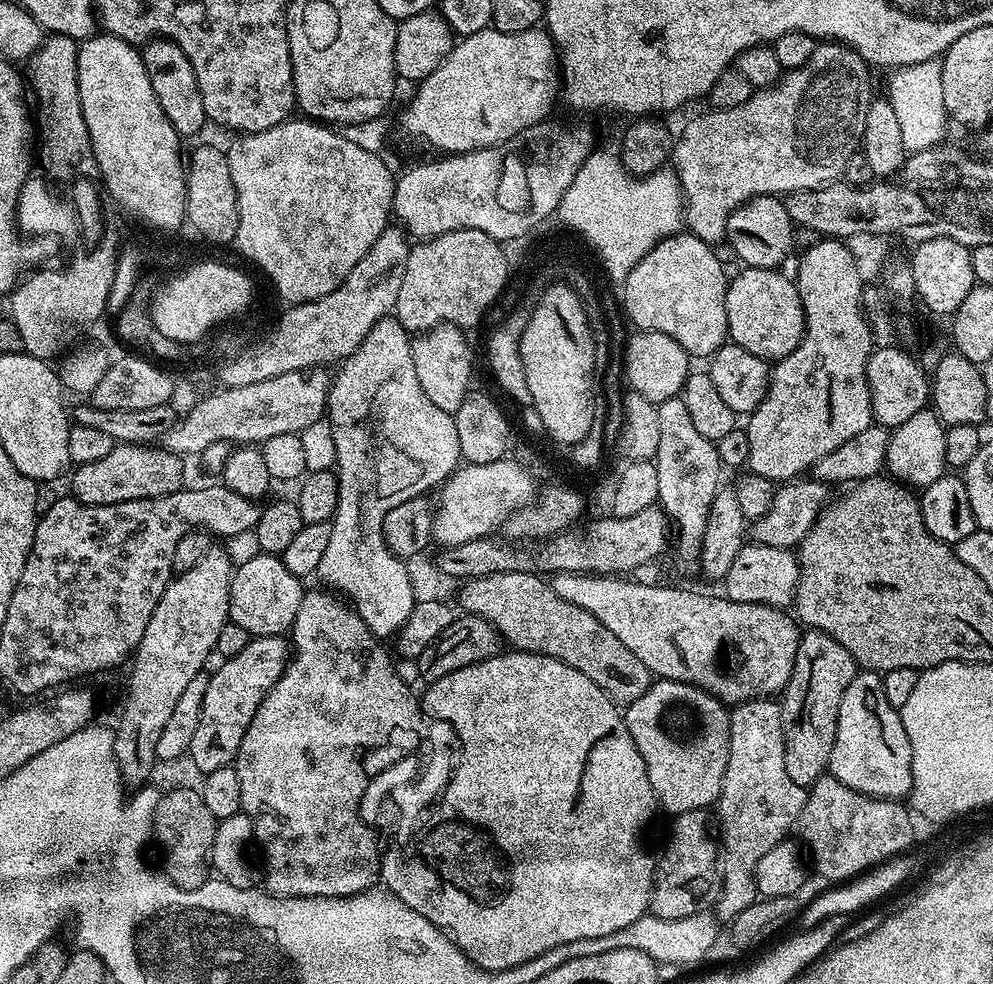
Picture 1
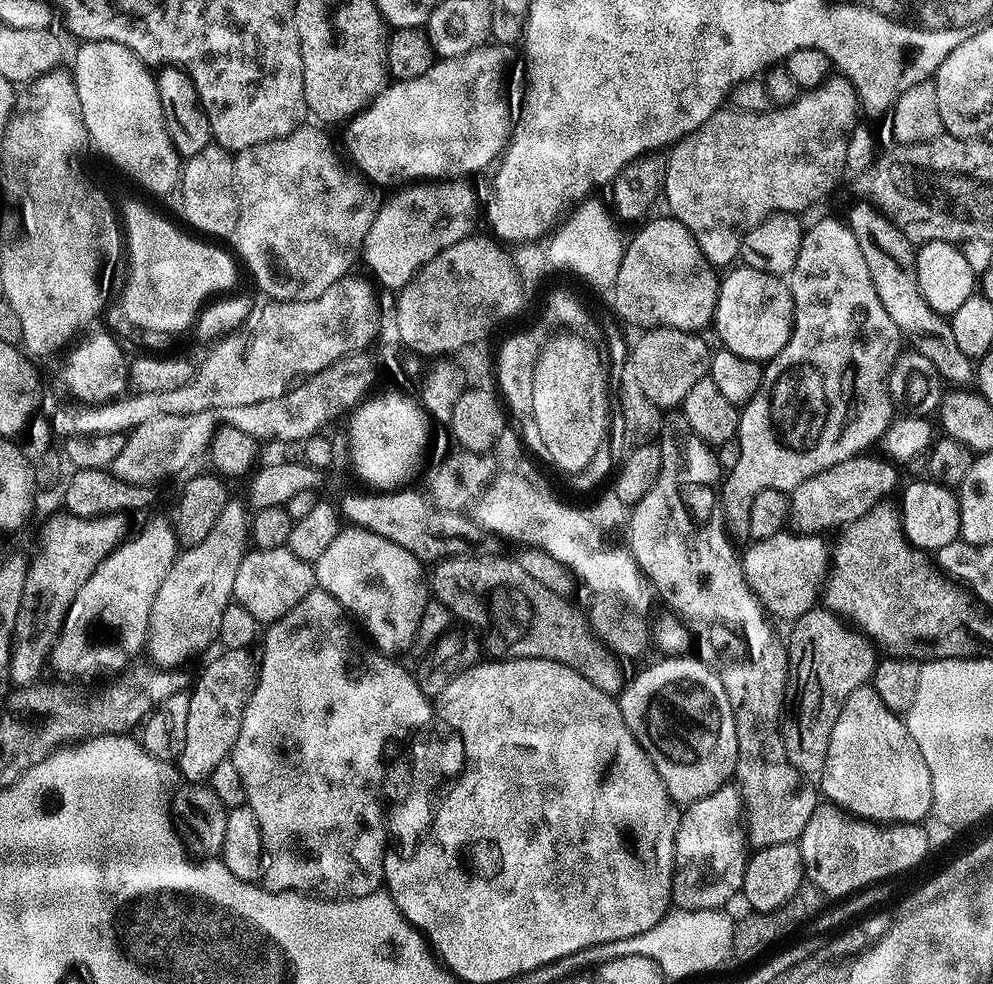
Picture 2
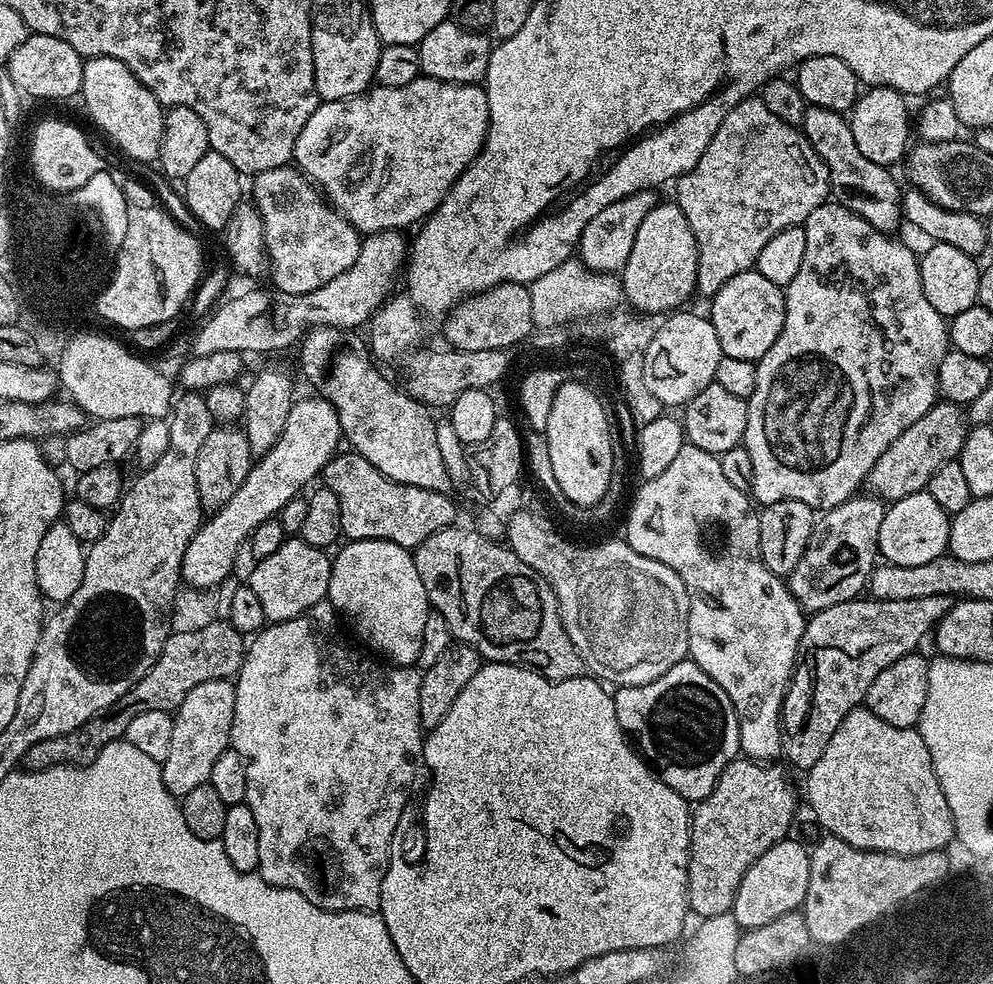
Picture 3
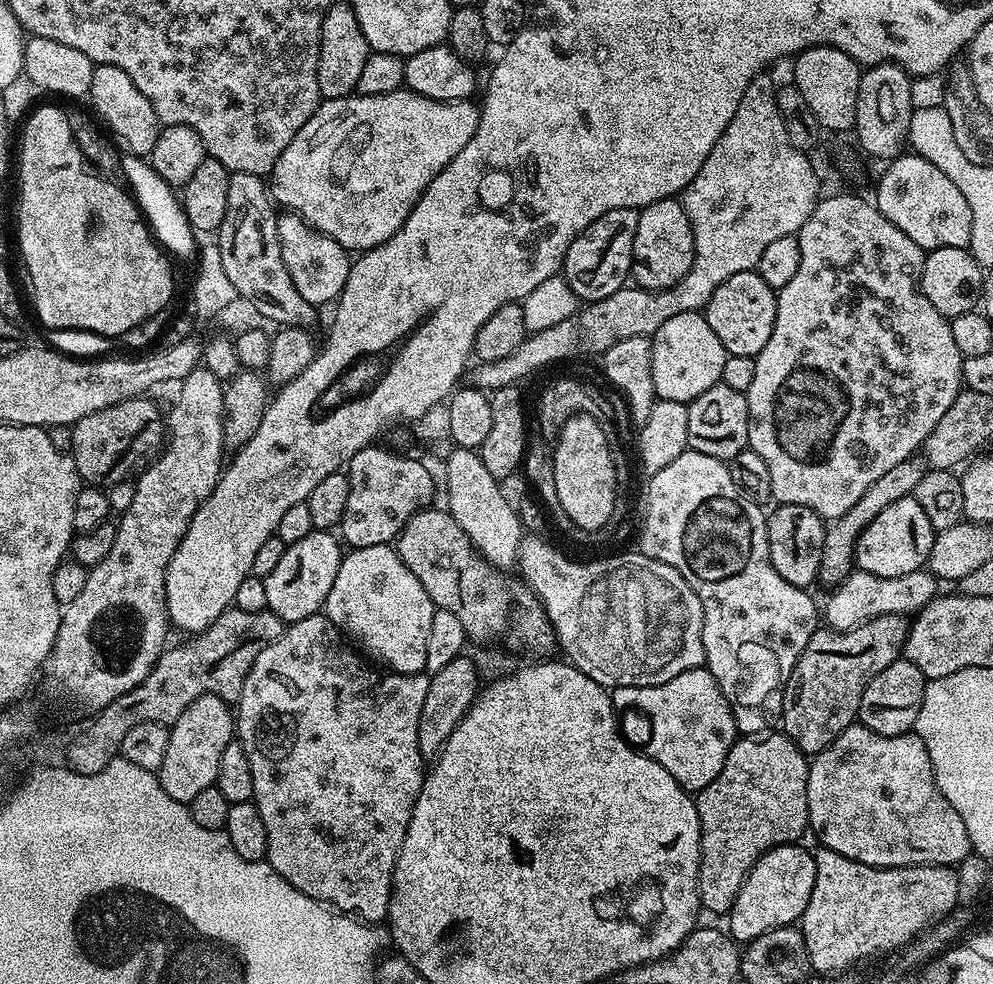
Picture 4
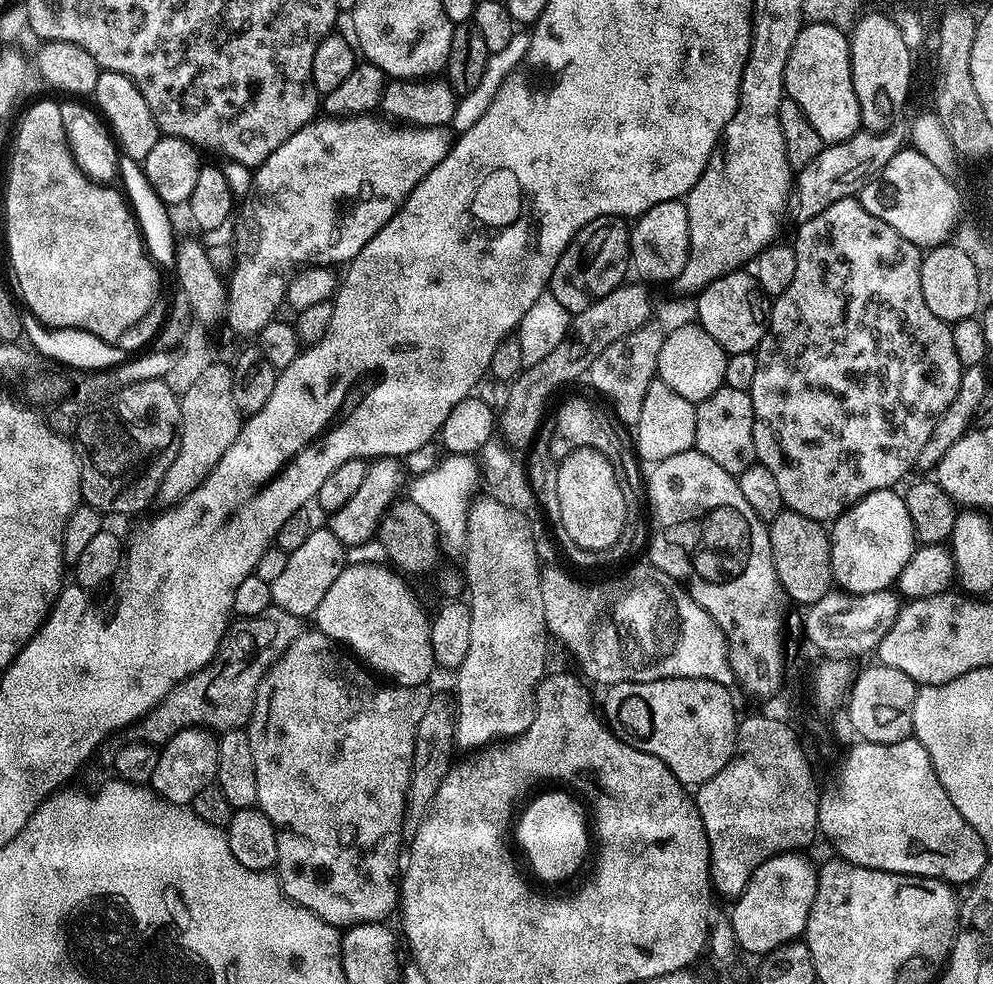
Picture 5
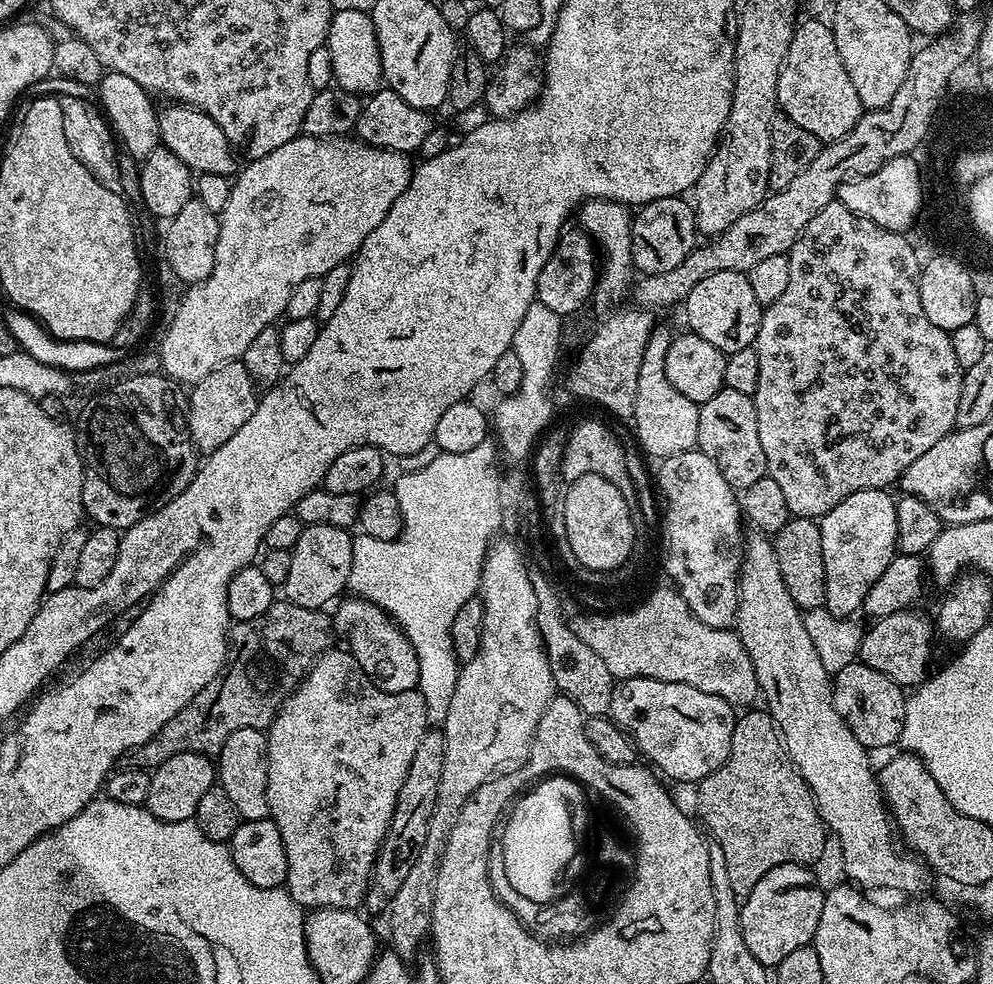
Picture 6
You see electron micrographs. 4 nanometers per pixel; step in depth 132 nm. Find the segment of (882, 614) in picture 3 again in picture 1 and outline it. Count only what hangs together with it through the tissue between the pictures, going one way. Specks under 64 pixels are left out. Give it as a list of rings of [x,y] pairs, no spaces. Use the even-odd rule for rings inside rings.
[[[808,630],[801,635],[800,645],[796,647],[794,670],[779,701],[784,727],[786,774],[790,774],[798,786],[808,788],[819,776],[828,772],[842,694],[857,671],[858,665],[850,650],[830,638],[830,634]]]

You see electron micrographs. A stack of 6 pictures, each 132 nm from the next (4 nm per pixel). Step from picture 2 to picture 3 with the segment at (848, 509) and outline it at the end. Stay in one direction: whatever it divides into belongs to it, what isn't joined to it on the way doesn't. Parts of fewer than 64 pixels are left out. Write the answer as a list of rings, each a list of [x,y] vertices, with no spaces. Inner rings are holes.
[[[937,402],[914,426],[906,426],[884,453],[874,462],[866,477],[867,491],[884,502],[901,500],[906,494],[923,492],[930,482],[930,474],[946,460],[955,460],[962,450],[964,435],[968,433],[969,421],[964,421],[965,409],[958,404]]]

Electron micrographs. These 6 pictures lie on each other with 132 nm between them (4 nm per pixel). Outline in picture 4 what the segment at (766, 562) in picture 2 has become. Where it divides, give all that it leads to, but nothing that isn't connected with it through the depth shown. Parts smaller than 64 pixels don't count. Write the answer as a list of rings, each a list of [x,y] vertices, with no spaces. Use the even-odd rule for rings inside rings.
[[[918,456],[903,460],[894,466],[889,473],[882,474],[881,478],[870,486],[865,494],[836,521],[833,521],[825,531],[823,540],[823,556],[820,563],[818,580],[822,585],[826,584],[828,588],[835,587],[853,571],[855,563],[855,549],[857,539],[862,530],[870,524],[887,506],[892,505],[899,498],[913,495],[918,482],[922,480],[926,471],[925,461]]]

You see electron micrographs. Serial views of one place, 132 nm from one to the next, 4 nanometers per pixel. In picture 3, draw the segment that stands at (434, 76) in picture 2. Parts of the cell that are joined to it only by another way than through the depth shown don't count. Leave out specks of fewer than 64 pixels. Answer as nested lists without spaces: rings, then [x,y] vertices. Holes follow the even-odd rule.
[[[417,78],[406,86],[397,88],[373,87],[371,90],[358,95],[349,96],[346,100],[323,101],[310,114],[310,122],[302,126],[302,134],[298,134],[296,151],[294,153],[294,164],[299,171],[303,172],[317,189],[322,190],[329,204],[340,213],[341,216],[356,227],[361,234],[374,232],[390,232],[393,230],[407,229],[407,224],[419,225],[421,221],[432,215],[433,210],[440,205],[440,199],[454,186],[454,182],[464,173],[472,161],[476,159],[481,148],[484,147],[485,133],[476,132],[476,120],[483,121],[488,111],[488,99],[484,97],[483,91],[478,90],[475,84],[447,84],[441,80],[429,80]]]

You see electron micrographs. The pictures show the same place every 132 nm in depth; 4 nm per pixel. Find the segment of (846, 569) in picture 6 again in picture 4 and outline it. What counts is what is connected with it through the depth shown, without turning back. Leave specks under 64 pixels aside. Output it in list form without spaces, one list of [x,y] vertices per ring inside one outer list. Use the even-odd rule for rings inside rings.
[[[915,495],[899,498],[862,530],[855,549],[855,567],[882,578],[898,578],[898,574],[919,572],[928,563],[936,534],[936,529],[930,526],[930,518],[926,518],[922,506],[918,506]]]

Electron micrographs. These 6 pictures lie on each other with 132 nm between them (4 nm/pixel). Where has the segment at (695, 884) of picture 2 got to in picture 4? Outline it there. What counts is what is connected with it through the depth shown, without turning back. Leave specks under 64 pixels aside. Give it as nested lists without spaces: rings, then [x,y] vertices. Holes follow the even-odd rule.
[[[776,730],[759,738],[740,738],[732,745],[722,770],[718,770],[718,778],[714,778],[710,786],[695,793],[700,819],[698,890],[701,909],[725,914],[731,912],[738,898],[738,890],[742,890],[742,882],[746,882],[758,858],[780,844],[797,843],[801,839],[799,836],[809,831],[806,802],[809,763],[809,757],[783,731]]]

